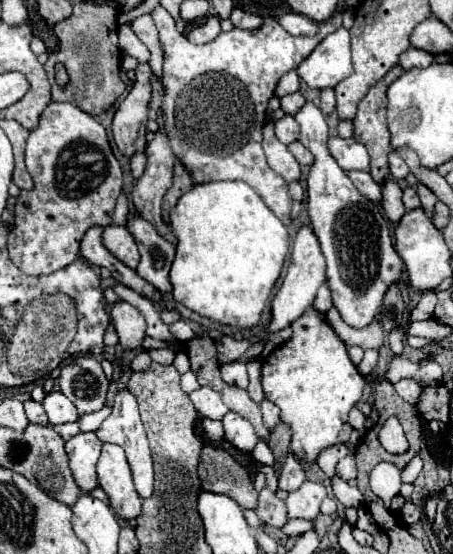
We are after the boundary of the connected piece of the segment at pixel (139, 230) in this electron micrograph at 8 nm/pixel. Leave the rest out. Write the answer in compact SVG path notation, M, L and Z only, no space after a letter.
M140 215L128 217L128 229L134 235L138 249L140 249L140 265L136 267L136 273L150 281L158 291L172 293L170 283L170 265L176 255L176 247L168 243L164 237L156 233L156 229L142 219Z

